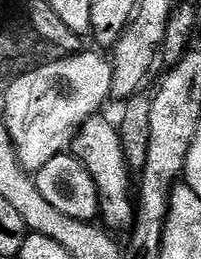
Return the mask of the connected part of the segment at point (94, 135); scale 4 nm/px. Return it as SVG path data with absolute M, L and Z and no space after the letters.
M105 114L93 115L78 131L72 144L72 153L88 169L92 181L96 181L98 190L98 214L101 222L111 232L129 232L134 226L134 212L136 210L136 187L130 177L132 170L125 161L124 151L121 148L121 139L118 136L118 127L105 119Z

